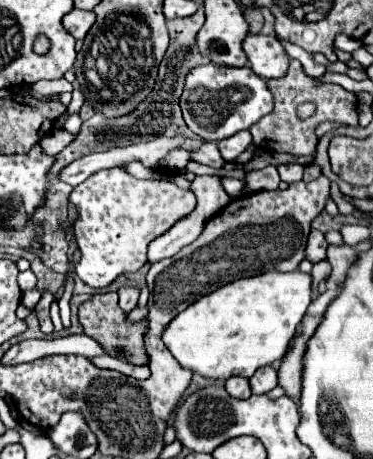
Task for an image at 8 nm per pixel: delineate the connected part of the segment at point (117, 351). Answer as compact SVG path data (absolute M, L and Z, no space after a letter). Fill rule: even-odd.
M97 293L85 303L79 305L79 323L83 325L85 335L93 337L111 357L125 359L131 365L147 365L147 351L143 347L143 331L147 331L147 321L137 321L129 323L127 313L117 305L117 293Z

